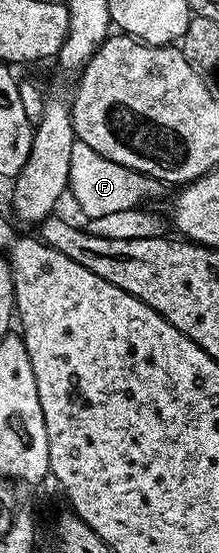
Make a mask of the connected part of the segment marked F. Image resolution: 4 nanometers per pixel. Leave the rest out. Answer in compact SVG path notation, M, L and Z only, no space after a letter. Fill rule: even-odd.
M76 139L71 153L69 193L73 194L85 219L105 216L113 212L137 208L158 200L168 191L167 185L141 172L104 159L84 142Z

